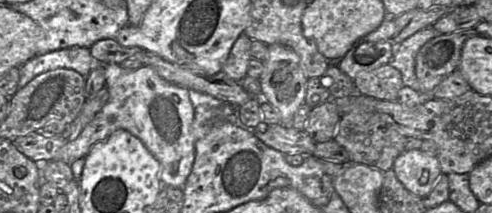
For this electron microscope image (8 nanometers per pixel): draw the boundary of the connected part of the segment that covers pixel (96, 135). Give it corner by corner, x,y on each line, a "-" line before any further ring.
118,64
101,65
104,65
108,101
78,137
70,139
57,152
55,160
72,164
77,159
85,158
95,143
104,140
118,129
125,129
141,139
160,162
163,186
183,188
195,160
192,131
195,106
190,90
163,79
147,65
142,65
136,70
127,70

